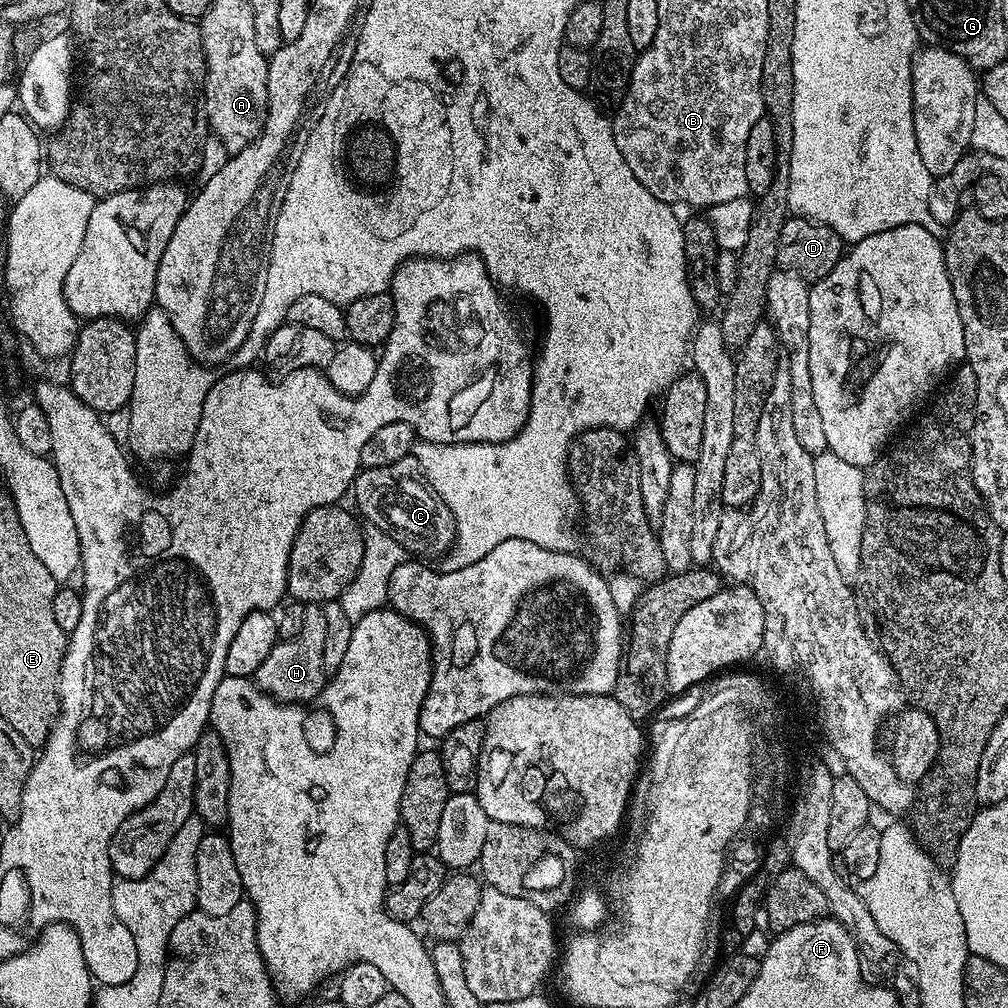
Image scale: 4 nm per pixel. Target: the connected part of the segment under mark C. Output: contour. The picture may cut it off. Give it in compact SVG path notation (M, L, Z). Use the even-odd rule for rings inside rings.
M411 455L402 458L402 462L393 462L391 466L361 470L350 492L353 497L356 495L359 515L365 521L368 519L373 529L385 532L391 543L403 548L405 553L420 558L440 558L456 542L456 523L446 502L442 502L440 495L428 487L420 463Z

